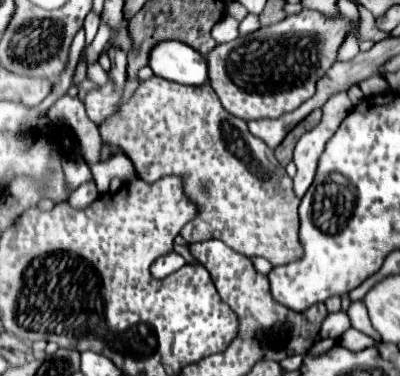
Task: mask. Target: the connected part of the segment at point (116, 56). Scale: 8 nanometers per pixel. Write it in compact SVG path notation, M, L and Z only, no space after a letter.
M110 50L110 60L112 70L108 84L102 88L94 88L84 102L86 114L94 124L102 124L118 110L118 100L126 84L126 54L122 50Z

